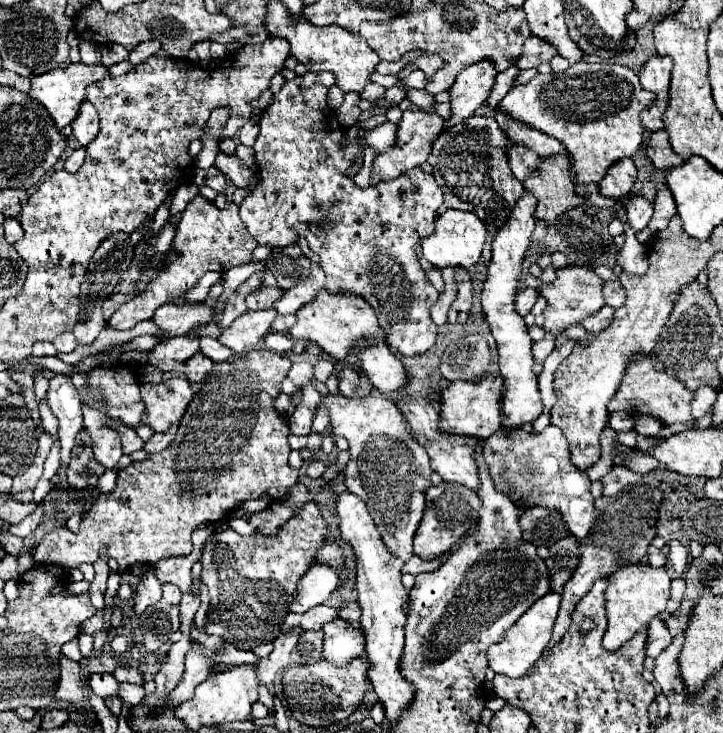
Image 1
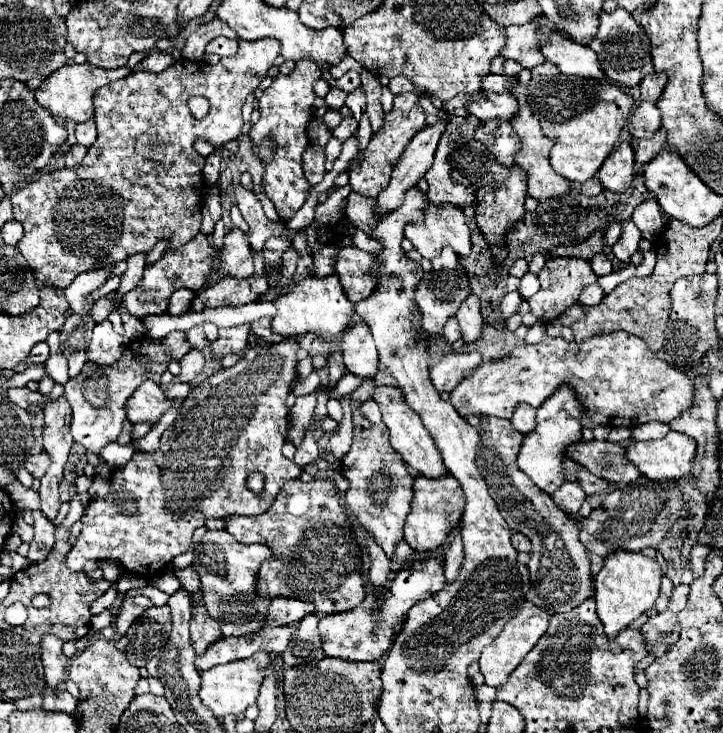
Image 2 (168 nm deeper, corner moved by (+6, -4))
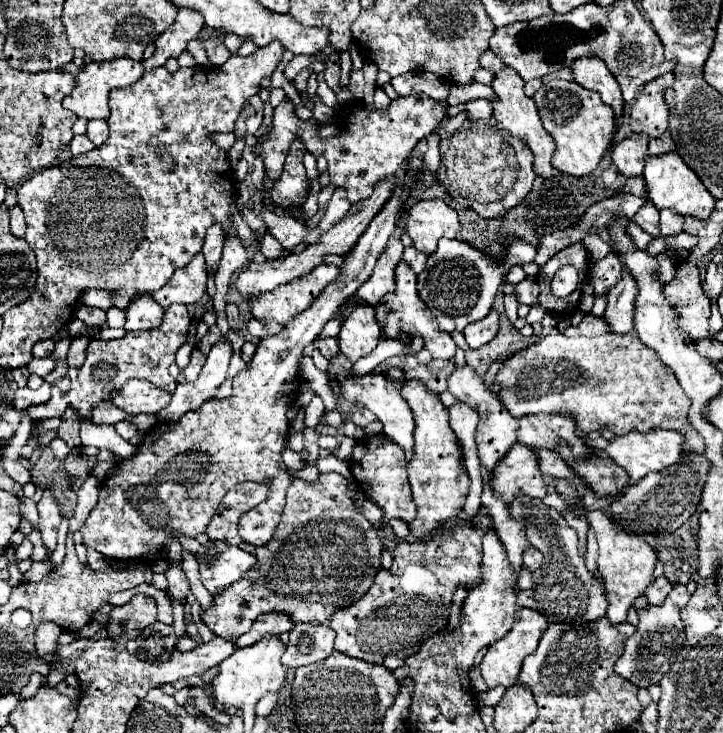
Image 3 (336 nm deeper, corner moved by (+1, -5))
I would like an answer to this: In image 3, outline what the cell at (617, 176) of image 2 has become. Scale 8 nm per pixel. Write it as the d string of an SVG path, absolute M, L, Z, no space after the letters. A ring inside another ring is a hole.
M631 134L611 150L613 166L627 178L641 176L647 156L647 134Z

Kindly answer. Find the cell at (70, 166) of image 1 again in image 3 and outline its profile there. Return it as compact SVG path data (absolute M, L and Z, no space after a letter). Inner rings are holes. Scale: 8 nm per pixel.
M75 136L75 138L71 140L69 148L71 148L71 152L77 156L77 154L83 154L83 152L89 152L89 150L93 148L93 144L91 144L91 140L89 140L87 136Z

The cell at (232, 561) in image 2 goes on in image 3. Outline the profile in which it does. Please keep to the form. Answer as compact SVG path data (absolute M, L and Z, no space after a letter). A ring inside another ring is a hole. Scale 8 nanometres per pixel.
M205 542L197 550L203 586L215 596L255 566L255 556L223 542Z

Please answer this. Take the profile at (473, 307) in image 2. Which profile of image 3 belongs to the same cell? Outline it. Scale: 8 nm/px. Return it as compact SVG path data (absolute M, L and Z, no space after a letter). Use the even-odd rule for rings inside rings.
M491 310L485 320L473 322L473 324L469 324L463 330L465 340L467 340L467 344L469 344L471 350L477 350L483 344L491 342L497 336L497 332L499 332L499 314L497 314L497 310Z

